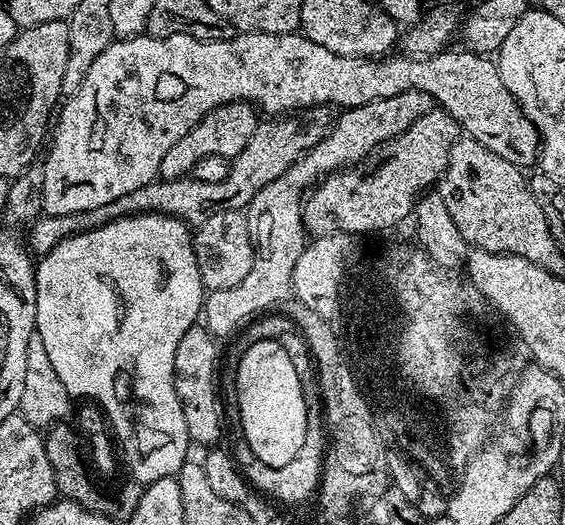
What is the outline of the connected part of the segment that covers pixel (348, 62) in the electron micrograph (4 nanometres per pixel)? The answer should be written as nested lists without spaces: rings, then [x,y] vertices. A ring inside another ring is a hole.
[[[145,32],[139,34],[136,38],[118,38],[110,42],[108,48],[104,48],[104,52],[100,52],[100,56],[96,56],[96,60],[92,63],[92,68],[88,68],[88,76],[84,76],[84,80],[80,80],[80,88],[76,88],[76,92],[69,95],[65,99],[66,103],[63,101],[60,109],[57,111],[56,125],[53,127],[52,137],[49,139],[48,149],[45,151],[45,154],[47,153],[46,162],[43,161],[41,163],[41,168],[44,172],[44,188],[42,189],[43,211],[46,214],[88,212],[88,208],[100,208],[100,204],[112,204],[112,200],[120,200],[120,196],[128,196],[128,192],[136,192],[136,188],[144,188],[144,184],[153,182],[159,177],[160,160],[164,160],[164,156],[170,151],[172,144],[177,144],[186,133],[192,132],[192,128],[196,128],[196,124],[200,120],[204,120],[204,116],[208,116],[208,112],[212,112],[212,108],[220,108],[229,102],[248,102],[266,116],[289,116],[295,112],[315,108],[363,106],[381,98],[396,96],[405,90],[419,90],[430,95],[441,109],[449,112],[458,121],[459,127],[469,137],[476,139],[480,144],[484,144],[484,148],[488,148],[488,152],[496,152],[496,156],[508,160],[513,166],[519,168],[527,168],[526,166],[532,165],[533,162],[535,165],[536,159],[540,154],[538,130],[532,124],[529,116],[519,108],[518,102],[512,96],[512,92],[508,92],[508,88],[504,88],[504,84],[500,80],[497,61],[493,57],[484,54],[473,54],[473,52],[465,48],[454,49],[447,48],[441,54],[427,54],[425,56],[394,52],[389,56],[357,58],[356,56],[340,56],[336,52],[328,52],[328,48],[320,48],[320,44],[316,44],[301,32],[292,34],[238,32],[235,33],[233,38],[216,40],[215,42],[196,40],[187,34],[173,34],[167,38],[154,38],[151,34]]]

